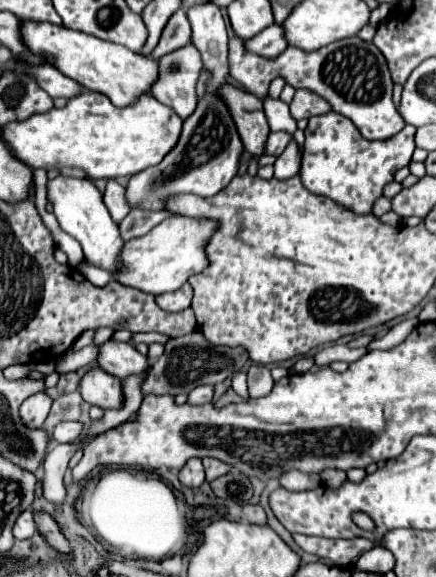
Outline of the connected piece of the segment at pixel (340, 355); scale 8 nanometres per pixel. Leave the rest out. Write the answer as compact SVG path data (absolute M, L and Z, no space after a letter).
M331 345L331 347L325 347L321 351L317 351L313 355L313 361L317 367L325 367L333 361L347 361L347 363L353 363L357 357L361 357L365 353L365 349L351 349L347 345Z

